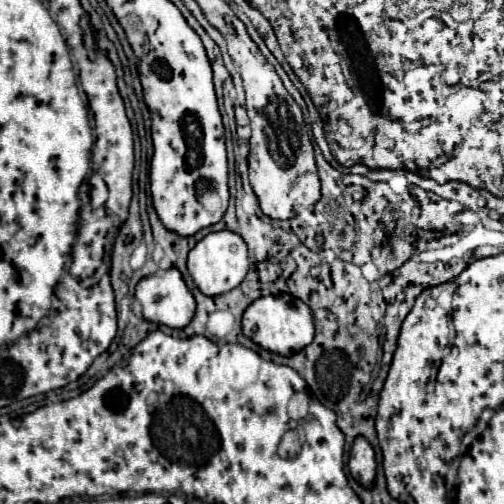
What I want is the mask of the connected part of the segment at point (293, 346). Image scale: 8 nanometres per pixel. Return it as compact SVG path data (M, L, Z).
M292 294L262 296L246 308L244 318L242 318L242 332L244 336L248 336L254 344L262 346L264 350L290 356L312 342L314 338L312 312L300 298L294 298Z

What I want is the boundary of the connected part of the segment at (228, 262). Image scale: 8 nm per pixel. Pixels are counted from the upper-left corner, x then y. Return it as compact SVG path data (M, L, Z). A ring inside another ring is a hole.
M220 230L220 232L206 234L188 254L188 272L192 274L194 284L206 296L218 296L218 294L230 292L232 288L236 288L244 280L244 276L248 272L246 242L230 230Z

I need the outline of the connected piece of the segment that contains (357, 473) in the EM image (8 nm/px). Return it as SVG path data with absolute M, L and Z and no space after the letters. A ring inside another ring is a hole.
M356 438L350 450L350 460L348 468L354 480L358 480L362 486L372 486L374 476L376 476L376 458L370 442L366 438Z

